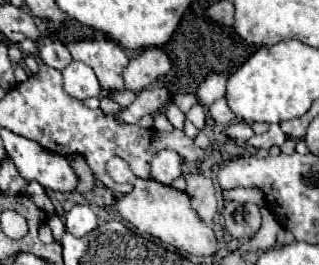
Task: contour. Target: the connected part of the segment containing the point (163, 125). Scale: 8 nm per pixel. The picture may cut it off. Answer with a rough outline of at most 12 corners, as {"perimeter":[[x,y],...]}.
{"perimeter":[[165,107],[157,109],[153,127],[159,131],[171,131],[173,125],[165,115]]}

